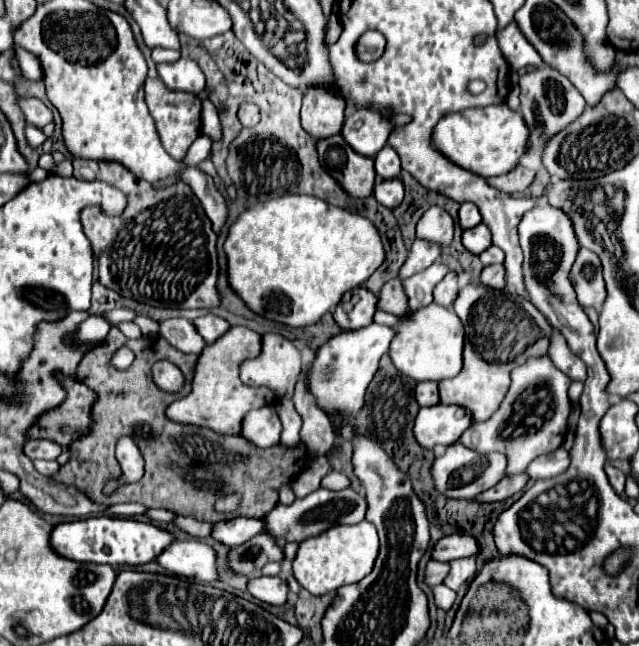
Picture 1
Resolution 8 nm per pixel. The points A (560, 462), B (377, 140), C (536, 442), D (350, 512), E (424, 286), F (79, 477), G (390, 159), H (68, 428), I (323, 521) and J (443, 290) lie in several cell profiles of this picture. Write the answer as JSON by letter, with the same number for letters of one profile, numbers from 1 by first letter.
{"A":1,"B":2,"C":3,"D":4,"E":5,"F":6,"G":7,"H":8,"I":4,"J":9}

